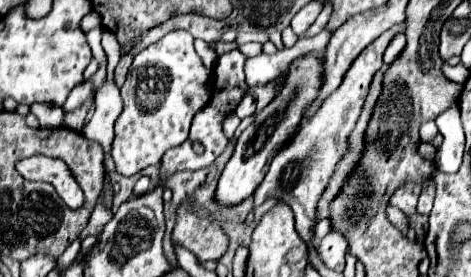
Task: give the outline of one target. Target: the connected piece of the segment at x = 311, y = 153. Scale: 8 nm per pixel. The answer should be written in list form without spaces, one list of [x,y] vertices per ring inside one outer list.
[[[405,24],[393,26],[391,30],[383,32],[371,46],[367,46],[363,50],[363,54],[359,54],[359,58],[355,58],[355,62],[345,72],[343,82],[335,90],[335,94],[327,96],[321,102],[321,106],[317,108],[317,112],[309,118],[309,122],[305,122],[297,130],[297,134],[277,152],[277,156],[273,158],[273,162],[269,166],[265,180],[255,190],[255,202],[259,202],[259,204],[265,202],[267,198],[281,196],[283,202],[287,202],[291,208],[297,210],[297,222],[299,222],[299,226],[303,226],[303,228],[297,228],[297,234],[307,244],[309,254],[311,254],[311,250],[315,250],[313,232],[315,232],[315,224],[317,224],[317,202],[319,202],[321,194],[325,192],[325,188],[337,168],[337,162],[345,156],[345,152],[349,148],[349,134],[353,132],[353,128],[359,120],[361,108],[369,94],[369,84],[371,84],[373,76],[377,74],[377,70],[381,70],[381,66],[383,66],[383,52],[389,46],[389,42],[393,40],[393,36],[397,36],[403,30],[405,30]]]

